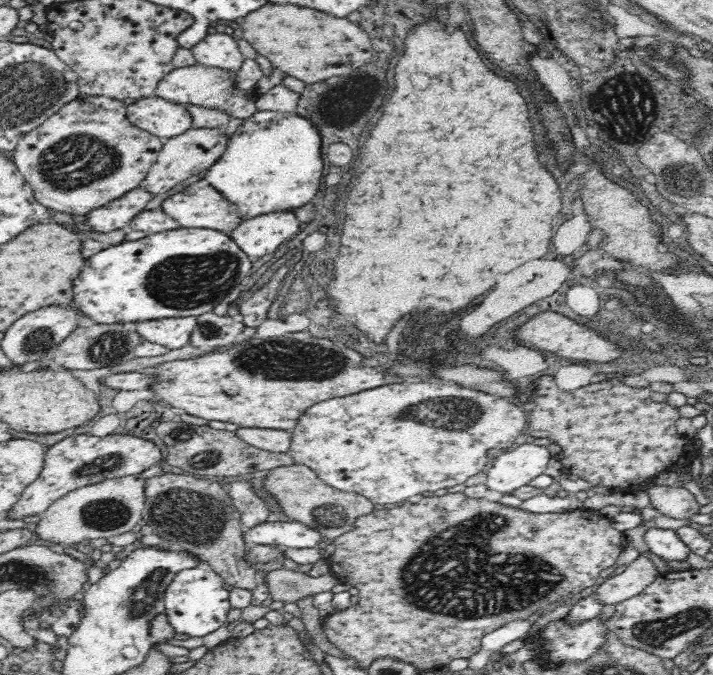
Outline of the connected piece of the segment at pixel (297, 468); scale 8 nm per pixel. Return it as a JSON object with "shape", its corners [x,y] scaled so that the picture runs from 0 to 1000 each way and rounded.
{"shape":[[[426,689],[393,690],[380,695],[380,701],[374,705],[372,720],[393,742],[398,760],[407,764],[408,770],[415,770],[429,779],[457,791],[457,785],[474,785],[471,794],[480,794],[485,788],[491,788],[498,782],[498,773],[506,764],[522,761],[525,759],[525,745],[513,735],[498,729],[482,729],[456,716],[443,699]]]}

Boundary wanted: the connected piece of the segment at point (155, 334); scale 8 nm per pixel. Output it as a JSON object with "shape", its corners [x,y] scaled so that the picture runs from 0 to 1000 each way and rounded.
{"shape":[[[238,471],[191,479],[191,492],[201,505],[210,505],[234,517],[259,516],[268,508],[268,495],[275,486],[276,471]]]}

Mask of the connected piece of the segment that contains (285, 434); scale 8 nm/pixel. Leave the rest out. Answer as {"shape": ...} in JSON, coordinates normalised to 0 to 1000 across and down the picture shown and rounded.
{"shape":[[[334,634],[331,646],[351,659],[384,670],[403,670],[408,639],[373,634]]]}

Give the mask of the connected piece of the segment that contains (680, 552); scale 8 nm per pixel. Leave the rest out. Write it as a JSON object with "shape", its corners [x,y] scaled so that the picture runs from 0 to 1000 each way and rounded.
{"shape":[[[913,782],[905,790],[905,803],[910,815],[934,834],[964,831],[969,812],[965,812],[941,784]]]}

